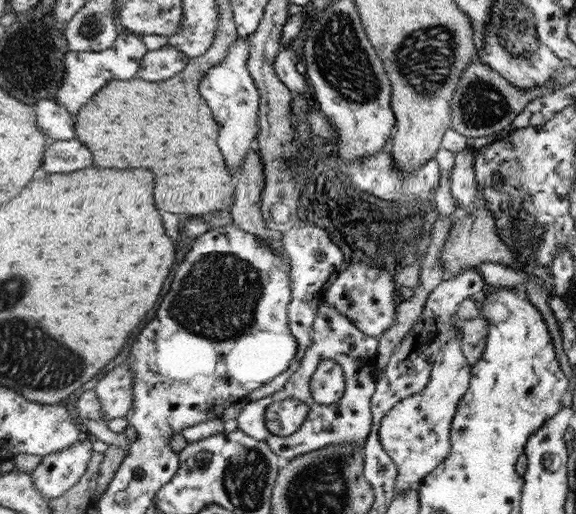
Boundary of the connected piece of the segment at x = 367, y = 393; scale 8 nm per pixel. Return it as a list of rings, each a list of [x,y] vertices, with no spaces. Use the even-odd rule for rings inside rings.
[[[322,301],[319,305],[314,321],[313,337],[314,341],[312,341],[311,347],[306,351],[299,368],[290,373],[284,389],[274,392],[268,397],[248,402],[248,405],[242,408],[237,417],[238,430],[246,433],[248,437],[267,442],[271,449],[276,454],[280,454],[285,461],[319,451],[332,444],[356,444],[362,452],[373,423],[371,397],[375,395],[378,384],[375,376],[378,367],[378,339],[368,337],[358,326],[355,326],[351,318],[346,317],[339,309],[333,308],[326,301]],[[323,359],[331,359],[340,365],[346,382],[343,396],[336,403],[330,405],[316,403],[309,388],[310,378]],[[290,398],[307,403],[309,407],[307,418],[300,429],[292,435],[286,437],[272,435],[266,429],[263,413],[271,403]]]

